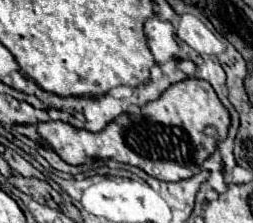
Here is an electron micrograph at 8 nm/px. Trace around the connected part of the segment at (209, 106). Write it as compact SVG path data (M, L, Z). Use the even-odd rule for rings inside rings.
M186 78L172 84L158 100L144 104L136 114L116 116L102 132L88 132L66 122L38 122L36 130L46 144L68 164L84 164L86 158L112 158L142 168L146 174L176 182L200 172L200 164L216 150L218 140L206 136L204 128L214 126L216 132L228 132L230 114L218 100L212 86L200 78Z

